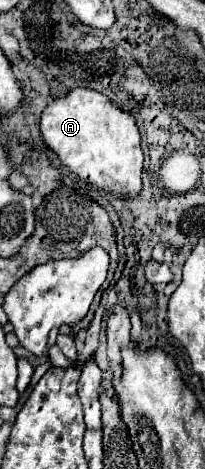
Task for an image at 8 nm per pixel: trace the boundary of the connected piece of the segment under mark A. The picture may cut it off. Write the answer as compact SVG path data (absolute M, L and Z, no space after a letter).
M88 88L70 90L66 98L56 98L44 108L40 130L48 148L80 180L124 200L140 196L144 156L138 126L128 112L120 110L104 94Z

